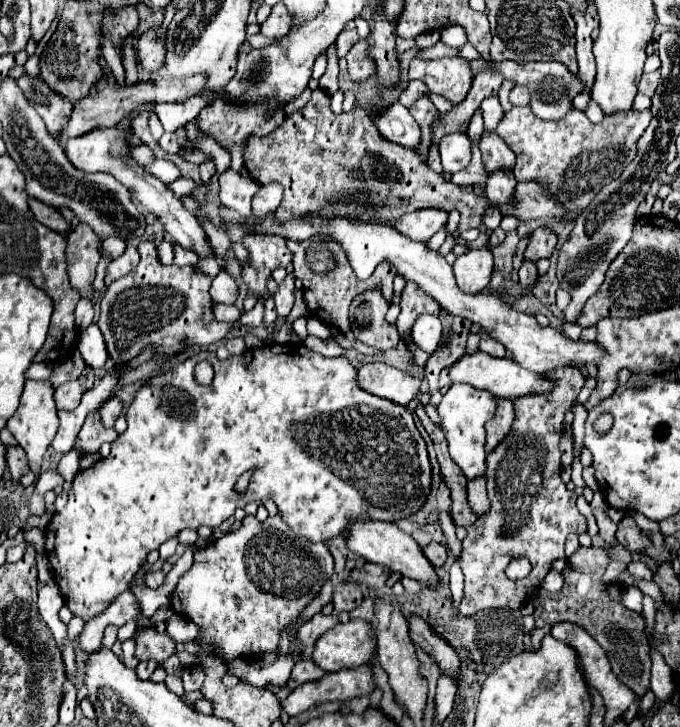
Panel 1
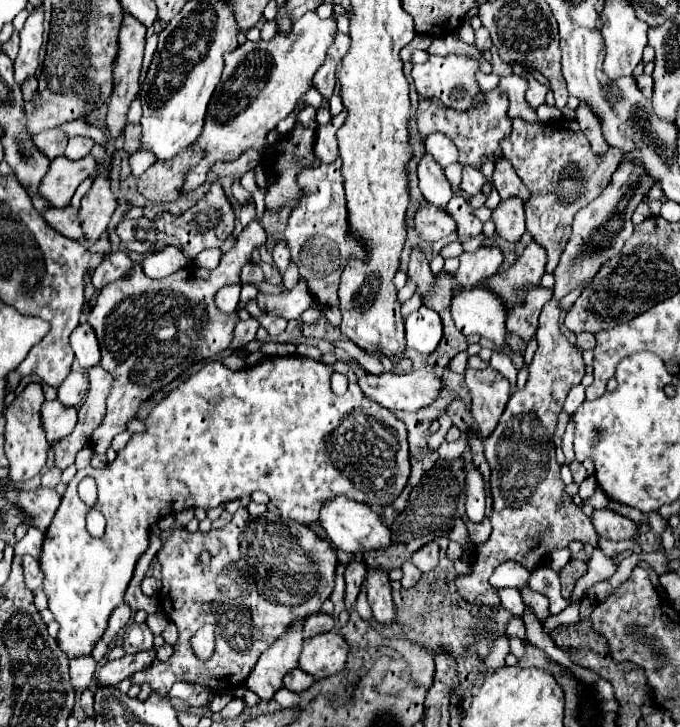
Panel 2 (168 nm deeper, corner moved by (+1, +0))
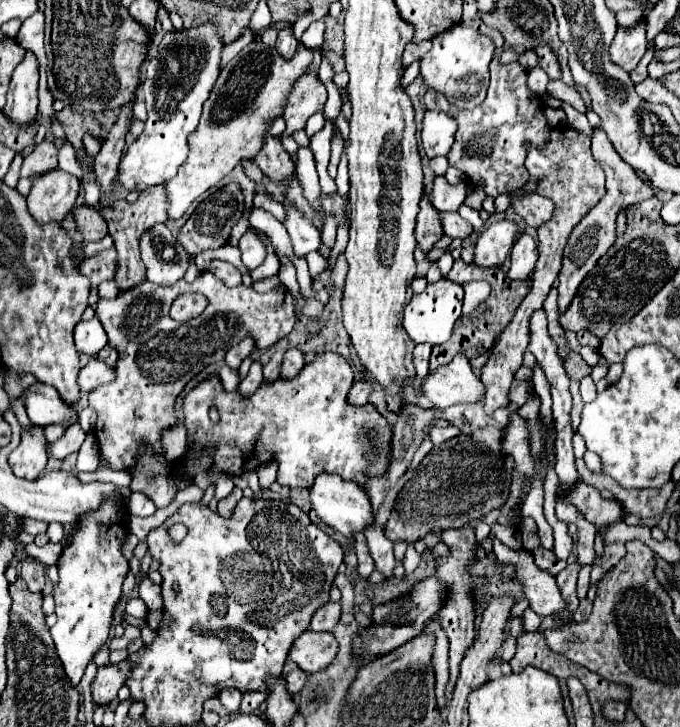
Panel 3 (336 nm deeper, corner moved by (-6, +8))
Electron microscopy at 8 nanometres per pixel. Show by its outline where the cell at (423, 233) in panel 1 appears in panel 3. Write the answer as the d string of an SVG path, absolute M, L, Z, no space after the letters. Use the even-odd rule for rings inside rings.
M440 213L440 219L442 219L444 233L452 239L468 239L474 233L472 225L464 221L458 213Z

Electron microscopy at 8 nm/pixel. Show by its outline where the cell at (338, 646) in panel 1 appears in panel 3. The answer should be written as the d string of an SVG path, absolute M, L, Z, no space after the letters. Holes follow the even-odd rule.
M304 631L290 647L290 661L296 663L302 671L314 673L324 669L332 663L336 657L338 643L330 633L316 633L316 631Z

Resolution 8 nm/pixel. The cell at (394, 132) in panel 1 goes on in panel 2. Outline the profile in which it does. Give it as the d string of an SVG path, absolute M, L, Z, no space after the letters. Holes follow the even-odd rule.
M427 151L423 153L423 157L417 165L417 175L419 175L419 189L421 189L423 197L427 199L427 203L445 209L445 205L453 197L451 183L447 181L439 163L433 163L433 159Z

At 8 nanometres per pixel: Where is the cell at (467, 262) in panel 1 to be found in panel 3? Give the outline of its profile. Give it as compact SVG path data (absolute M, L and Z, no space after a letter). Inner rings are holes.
M510 219L490 223L478 237L476 243L476 265L498 267L506 261L518 235L518 225Z

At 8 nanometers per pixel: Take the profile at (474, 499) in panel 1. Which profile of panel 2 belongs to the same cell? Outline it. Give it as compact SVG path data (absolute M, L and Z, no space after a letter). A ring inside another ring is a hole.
M485 517L481 523L467 521L467 531L469 531L471 541L473 541L473 543L479 543L479 541L483 541L483 539L489 537L489 533L491 533L491 523L489 523L487 517Z

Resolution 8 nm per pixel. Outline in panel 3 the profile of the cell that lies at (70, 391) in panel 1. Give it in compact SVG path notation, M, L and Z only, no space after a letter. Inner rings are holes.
M94 357L78 375L78 383L80 389L84 391L86 387L100 387L104 383L112 383L112 379L116 379L114 375L114 367L108 367L104 361L100 361L98 357Z

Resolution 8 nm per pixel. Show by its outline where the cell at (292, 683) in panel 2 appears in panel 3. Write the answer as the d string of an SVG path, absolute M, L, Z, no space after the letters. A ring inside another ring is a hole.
M294 667L292 671L288 671L286 673L286 687L288 687L288 693L292 693L292 695L296 695L302 687L304 687L304 683L306 683L306 679L308 679L308 675L304 673L304 671L300 671L298 667Z

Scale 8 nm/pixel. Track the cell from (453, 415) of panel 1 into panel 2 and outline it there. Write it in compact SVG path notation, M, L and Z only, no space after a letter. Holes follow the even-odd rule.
M469 453L463 457L463 461L465 461L465 477L467 477L467 493L465 493L467 517L471 521L479 523L485 517L485 481L483 481L483 473L475 467Z

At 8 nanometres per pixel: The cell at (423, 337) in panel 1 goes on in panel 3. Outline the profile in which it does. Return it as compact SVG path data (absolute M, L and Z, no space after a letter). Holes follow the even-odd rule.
M440 279L436 283L428 283L426 289L418 295L412 297L412 301L404 309L404 331L414 343L430 343L430 345L440 345L446 343L452 335L454 323L462 315L462 297L464 291L460 285L452 283L450 279Z

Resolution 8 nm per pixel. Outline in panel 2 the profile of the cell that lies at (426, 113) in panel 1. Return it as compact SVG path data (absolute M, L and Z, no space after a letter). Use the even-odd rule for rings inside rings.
M493 89L491 93L487 93L487 101L483 107L465 111L465 113L459 113L453 109L441 109L431 99L421 99L419 109L417 109L419 135L425 139L425 135L431 135L435 131L445 133L459 147L459 163L473 165L479 169L483 155L487 155L487 153L491 153L493 157L501 155L499 141L511 133L511 119L507 117L507 107L509 107L509 101L499 89Z

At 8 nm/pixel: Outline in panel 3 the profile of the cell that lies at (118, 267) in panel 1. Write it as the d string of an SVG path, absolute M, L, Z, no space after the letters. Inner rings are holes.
M106 249L96 253L90 259L84 259L80 265L80 273L86 275L92 283L92 287L98 287L98 283L114 279L116 273L116 249Z

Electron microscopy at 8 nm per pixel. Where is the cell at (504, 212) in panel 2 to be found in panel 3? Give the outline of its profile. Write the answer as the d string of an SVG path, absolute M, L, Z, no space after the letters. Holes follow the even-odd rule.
M522 233L520 239L516 241L514 249L512 249L512 255L510 255L510 269L508 269L508 277L510 279L518 279L518 281L526 281L534 267L536 267L536 261L538 261L538 255L536 255L536 243L530 235Z

